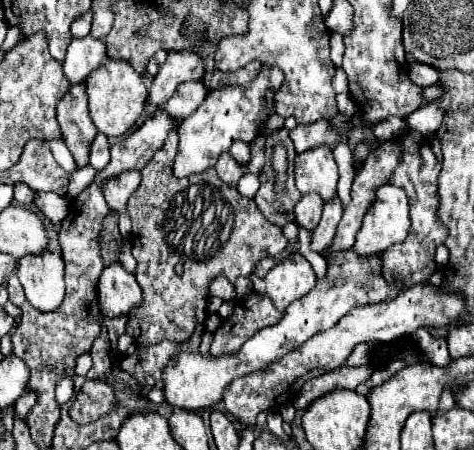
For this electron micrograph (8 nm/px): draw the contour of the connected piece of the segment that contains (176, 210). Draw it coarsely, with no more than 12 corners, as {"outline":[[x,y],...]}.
{"outline":[[178,134],[128,200],[138,346],[186,342],[212,278],[288,244]]}

